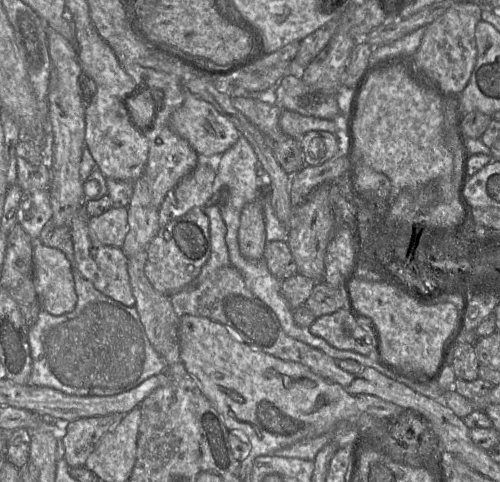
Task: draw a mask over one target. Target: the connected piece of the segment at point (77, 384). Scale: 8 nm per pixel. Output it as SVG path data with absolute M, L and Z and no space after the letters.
M55 227L52 237L42 243L59 249L69 260L75 282L77 303L74 310L59 316L42 309L35 324L28 329L32 357L29 384L53 388L69 395L111 396L130 391L151 376L163 372L168 365L150 343L136 308L125 306L104 295L79 272L70 227Z

